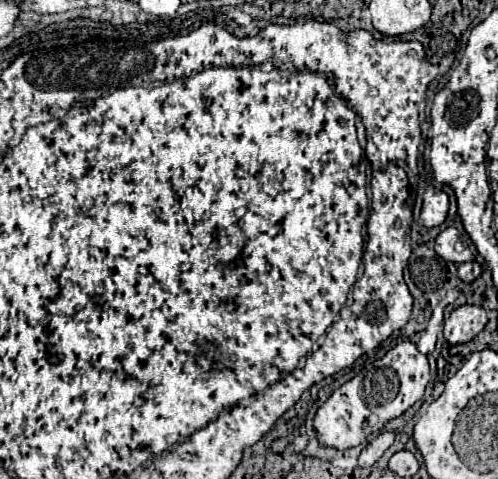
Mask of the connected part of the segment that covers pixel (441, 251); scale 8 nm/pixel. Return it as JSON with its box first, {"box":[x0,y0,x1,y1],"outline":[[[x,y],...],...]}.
{"box":[436,227,472,263],"outline":[[[446,227],[438,237],[436,237],[436,253],[450,263],[464,263],[464,261],[472,261],[472,253],[468,247],[462,245],[460,233],[456,227]]]}

